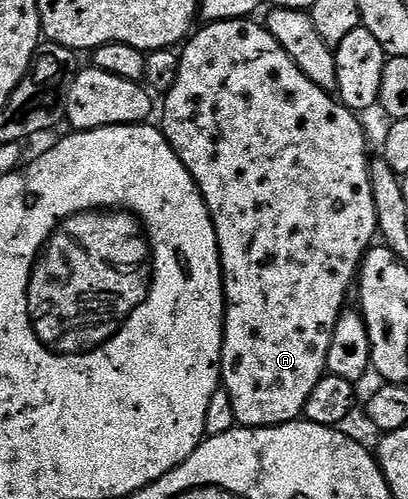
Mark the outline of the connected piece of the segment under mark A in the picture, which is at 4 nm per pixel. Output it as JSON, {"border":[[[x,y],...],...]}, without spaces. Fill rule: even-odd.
{"border":[[[245,18],[243,20],[219,20],[213,24],[205,23],[203,25],[204,29],[200,33],[197,31],[183,45],[182,51],[180,52],[178,82],[174,82],[174,90],[170,90],[163,97],[164,124],[162,123],[162,131],[164,137],[168,140],[168,145],[174,150],[174,154],[178,154],[182,166],[186,166],[186,170],[194,178],[194,182],[206,202],[208,213],[212,216],[212,225],[216,231],[216,241],[220,247],[220,267],[224,273],[224,345],[222,346],[222,354],[220,355],[220,375],[222,377],[223,391],[228,392],[230,394],[230,402],[234,402],[234,414],[236,415],[237,425],[245,428],[271,428],[274,424],[289,424],[291,420],[301,419],[304,407],[314,390],[314,386],[320,381],[321,376],[325,375],[328,366],[330,342],[334,338],[334,330],[338,326],[338,318],[346,311],[344,299],[348,296],[348,287],[351,284],[353,287],[360,270],[360,262],[364,259],[365,252],[373,247],[374,241],[378,236],[378,229],[376,226],[376,211],[374,210],[374,190],[370,186],[368,136],[364,133],[363,126],[360,125],[361,117],[340,103],[339,99],[333,93],[326,92],[323,88],[314,86],[314,82],[310,82],[310,78],[306,78],[306,74],[302,74],[302,70],[298,70],[298,66],[285,54],[282,46],[278,46],[276,39],[268,33],[267,27],[263,23],[255,24],[254,21],[255,19]]]}

